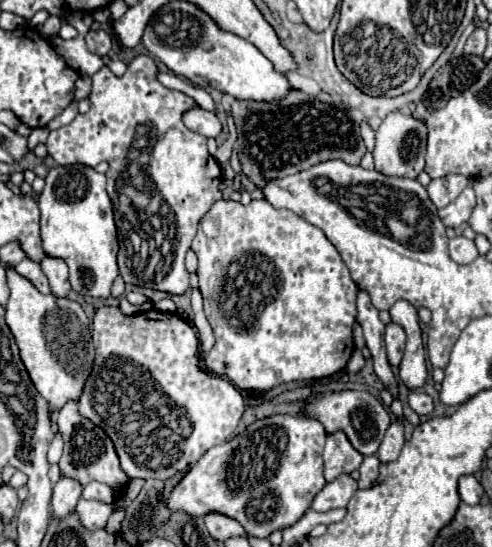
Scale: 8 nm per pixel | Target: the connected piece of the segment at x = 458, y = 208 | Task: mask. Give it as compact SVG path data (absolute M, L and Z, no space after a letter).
M468 186L468 188L464 188L464 192L452 204L440 208L438 216L442 218L442 222L448 228L458 228L460 224L468 222L474 206L476 206L476 194L474 194L472 186Z

